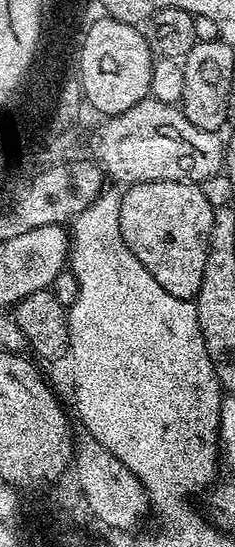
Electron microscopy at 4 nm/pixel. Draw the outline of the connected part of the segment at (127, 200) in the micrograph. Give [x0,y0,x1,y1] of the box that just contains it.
[120,181,214,301]

